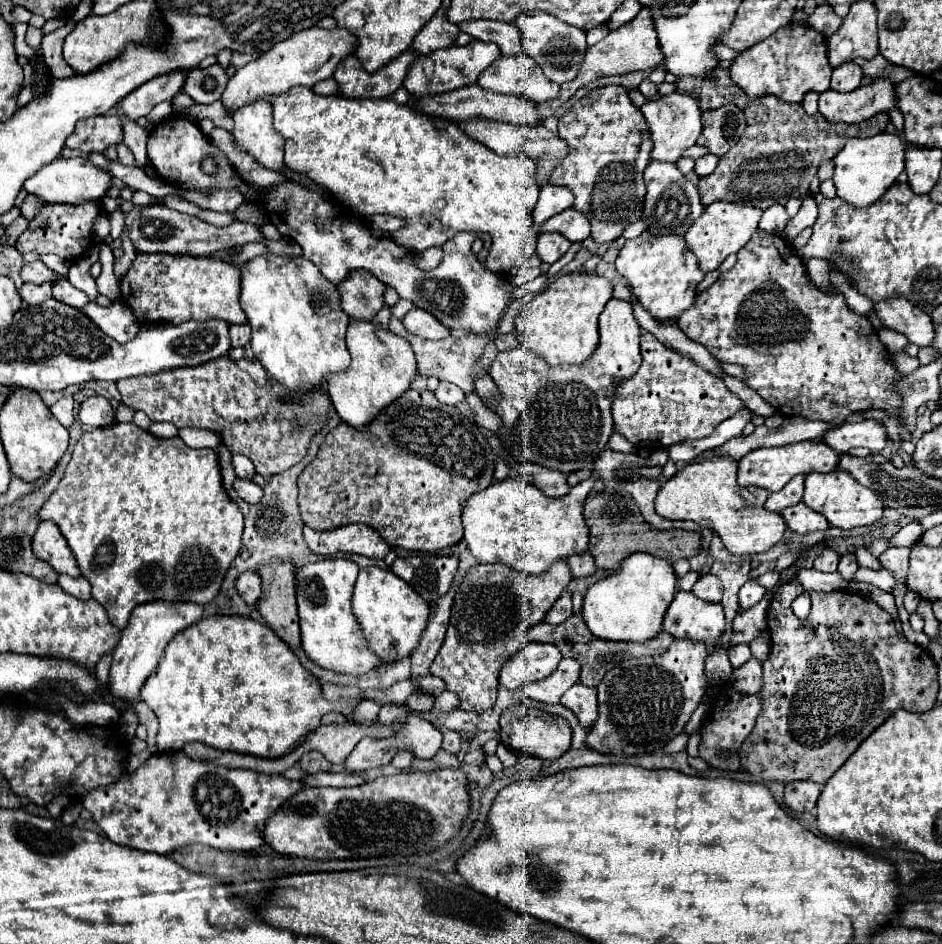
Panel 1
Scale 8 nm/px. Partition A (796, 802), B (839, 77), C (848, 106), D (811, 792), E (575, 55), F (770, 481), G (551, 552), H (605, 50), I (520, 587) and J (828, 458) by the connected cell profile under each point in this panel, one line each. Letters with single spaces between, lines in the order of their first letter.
A D
B
C
E
F J
G
H
I

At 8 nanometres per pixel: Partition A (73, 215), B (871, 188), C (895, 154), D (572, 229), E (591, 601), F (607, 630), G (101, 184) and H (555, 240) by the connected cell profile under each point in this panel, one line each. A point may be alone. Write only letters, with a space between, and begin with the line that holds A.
A
B C
D
E F
G
H

